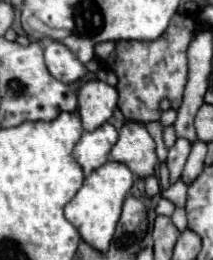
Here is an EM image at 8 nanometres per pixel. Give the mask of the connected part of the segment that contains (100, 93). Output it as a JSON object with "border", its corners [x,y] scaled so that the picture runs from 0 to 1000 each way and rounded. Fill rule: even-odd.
{"border":[[[460,304],[404,312],[366,350],[366,435],[394,504],[441,504],[488,481],[554,396],[554,350]]]}

